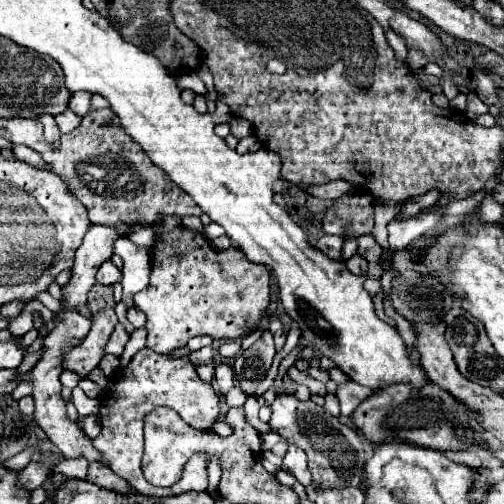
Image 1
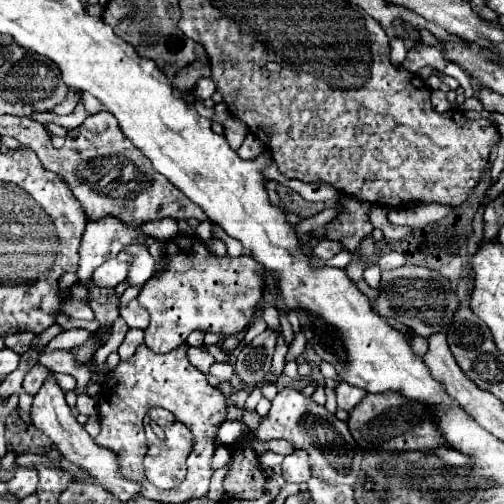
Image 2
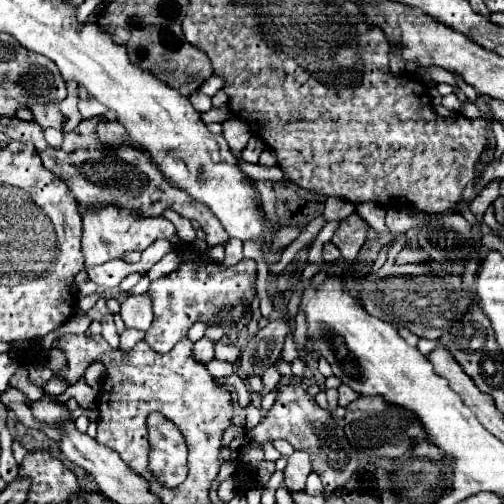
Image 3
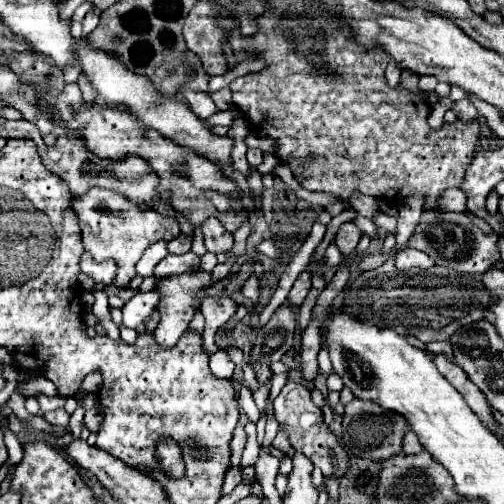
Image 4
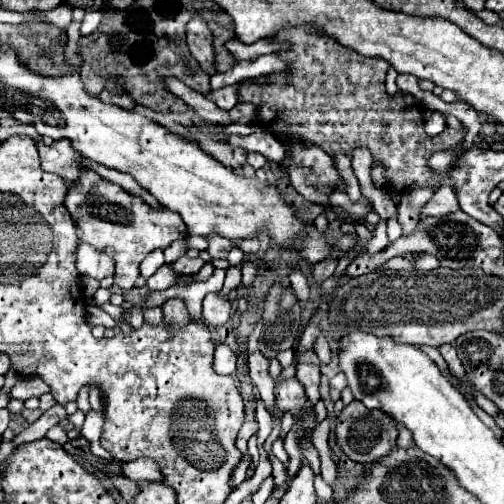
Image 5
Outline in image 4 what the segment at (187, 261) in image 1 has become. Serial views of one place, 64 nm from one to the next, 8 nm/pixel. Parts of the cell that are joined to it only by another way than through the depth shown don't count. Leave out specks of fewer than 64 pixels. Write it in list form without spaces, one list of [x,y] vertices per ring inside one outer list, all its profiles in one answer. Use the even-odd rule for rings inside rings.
[[[244,262],[240,272],[236,274],[228,274],[226,278],[214,282],[210,272],[202,272],[202,270],[194,270],[194,272],[184,272],[178,276],[168,276],[162,278],[158,282],[158,286],[154,288],[154,292],[160,294],[160,302],[156,306],[156,310],[160,312],[160,322],[156,326],[156,330],[152,332],[154,340],[162,346],[162,348],[172,348],[172,344],[178,342],[178,338],[188,330],[188,324],[192,322],[194,314],[200,310],[200,302],[206,296],[234,296],[242,292],[244,282],[248,280],[248,276],[252,274],[252,262]]]

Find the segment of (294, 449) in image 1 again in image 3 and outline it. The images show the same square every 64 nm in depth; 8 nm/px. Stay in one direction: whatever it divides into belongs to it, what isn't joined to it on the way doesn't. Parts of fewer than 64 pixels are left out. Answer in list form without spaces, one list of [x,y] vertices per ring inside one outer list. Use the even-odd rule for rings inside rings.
[[[294,452],[284,468],[284,484],[290,492],[306,488],[306,478],[312,472],[308,452]]]

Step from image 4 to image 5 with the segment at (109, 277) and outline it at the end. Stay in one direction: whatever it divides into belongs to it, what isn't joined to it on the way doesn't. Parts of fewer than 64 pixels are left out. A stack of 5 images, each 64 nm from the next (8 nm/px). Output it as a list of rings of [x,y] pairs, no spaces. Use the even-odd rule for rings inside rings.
[[[80,244],[78,252],[76,252],[76,268],[80,274],[96,278],[96,280],[104,280],[114,274],[112,258],[104,256],[102,252],[96,252],[88,244]]]

